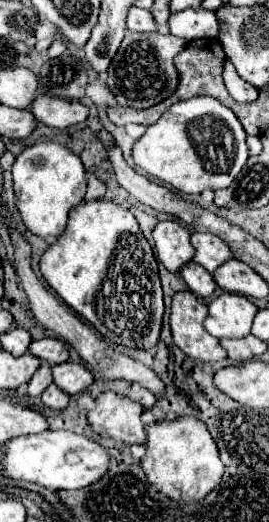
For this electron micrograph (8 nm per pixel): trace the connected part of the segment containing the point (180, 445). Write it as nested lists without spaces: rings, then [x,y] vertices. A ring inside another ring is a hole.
[[[177,417],[175,421],[157,421],[147,425],[147,453],[141,459],[141,467],[147,479],[167,497],[181,503],[201,501],[223,475],[223,463],[217,443],[213,441],[205,423],[195,417]]]

